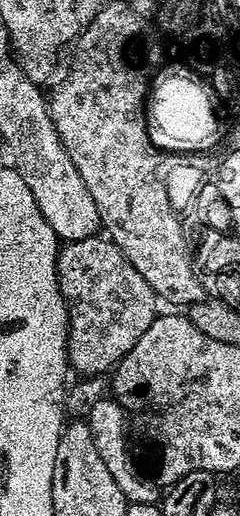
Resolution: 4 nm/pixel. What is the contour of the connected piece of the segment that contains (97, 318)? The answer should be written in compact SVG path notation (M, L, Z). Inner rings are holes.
M95 235L81 241L69 241L57 252L56 274L60 280L60 294L68 303L68 363L85 378L107 374L115 370L120 360L142 339L146 327L158 316L155 291L138 275L126 255L112 240Z

